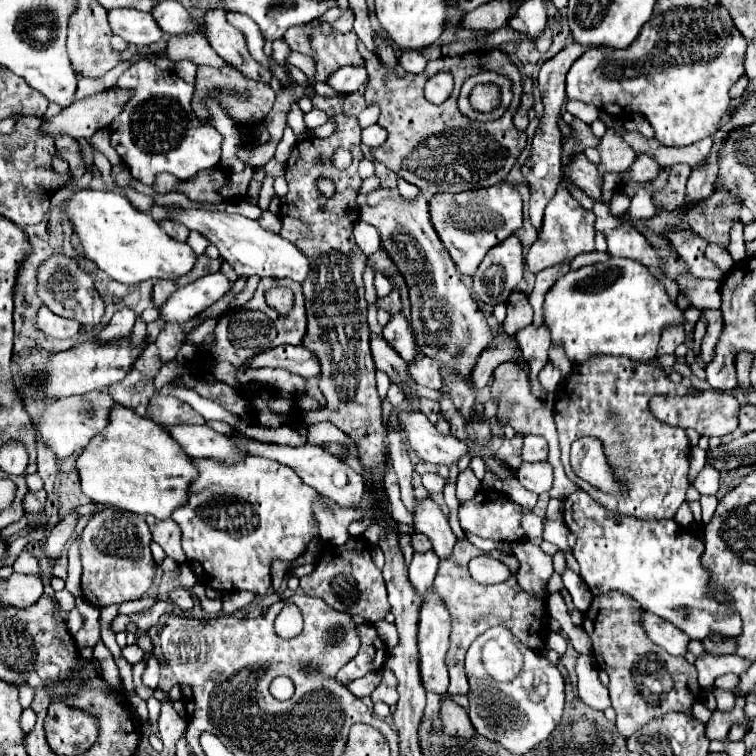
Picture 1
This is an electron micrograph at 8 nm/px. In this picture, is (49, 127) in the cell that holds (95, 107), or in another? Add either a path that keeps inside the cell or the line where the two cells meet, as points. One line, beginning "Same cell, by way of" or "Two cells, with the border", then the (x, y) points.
Same cell, by way of (73, 124)

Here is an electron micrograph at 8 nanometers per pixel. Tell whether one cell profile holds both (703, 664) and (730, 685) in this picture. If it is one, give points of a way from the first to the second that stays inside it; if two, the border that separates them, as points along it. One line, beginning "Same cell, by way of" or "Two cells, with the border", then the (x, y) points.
Two cells, with the border (714, 687), (715, 680), (717, 678), (720, 678), (721, 676), (724, 676), (725, 674), (733, 673), (740, 675)

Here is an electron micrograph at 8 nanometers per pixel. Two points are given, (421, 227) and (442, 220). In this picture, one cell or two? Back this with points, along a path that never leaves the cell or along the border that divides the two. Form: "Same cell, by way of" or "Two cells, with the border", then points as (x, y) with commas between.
Two cells, with the border (428, 196), (431, 224), (434, 226), (439, 240), (443, 241), (445, 250), (451, 255), (461, 275)

